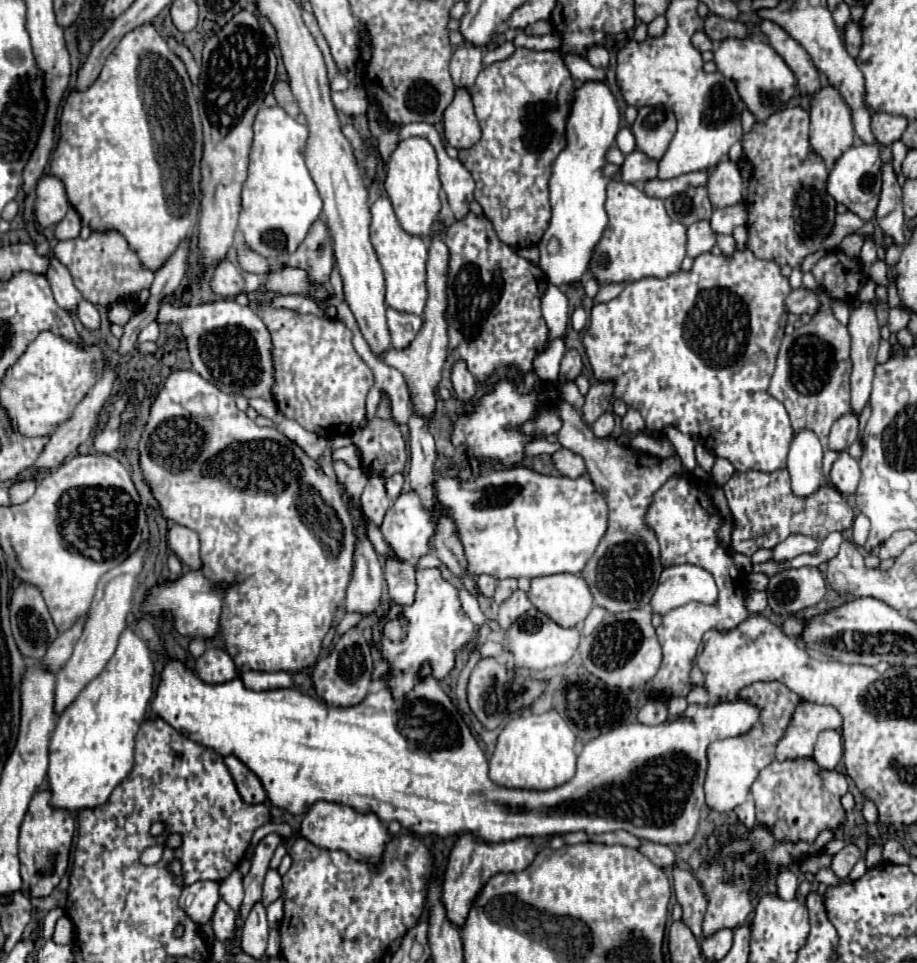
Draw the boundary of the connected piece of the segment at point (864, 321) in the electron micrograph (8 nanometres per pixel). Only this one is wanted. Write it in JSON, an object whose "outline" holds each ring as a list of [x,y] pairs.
{"outline":[[[861,304],[851,312],[849,320],[849,334],[851,334],[851,412],[861,414],[869,402],[873,370],[875,370],[875,356],[879,348],[879,326],[875,308],[871,304]]]}

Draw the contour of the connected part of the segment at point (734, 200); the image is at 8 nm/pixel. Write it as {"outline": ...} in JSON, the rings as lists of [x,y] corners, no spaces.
{"outline":[[[721,160],[709,176],[707,190],[713,208],[725,208],[743,202],[743,178],[737,164]]]}

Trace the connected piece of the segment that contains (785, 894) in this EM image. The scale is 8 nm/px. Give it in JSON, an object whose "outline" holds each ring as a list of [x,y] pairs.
{"outline":[[[781,870],[781,872],[777,874],[777,896],[779,896],[781,900],[791,900],[791,898],[795,898],[797,886],[799,886],[799,882],[797,882],[797,876],[795,876],[793,872]]]}

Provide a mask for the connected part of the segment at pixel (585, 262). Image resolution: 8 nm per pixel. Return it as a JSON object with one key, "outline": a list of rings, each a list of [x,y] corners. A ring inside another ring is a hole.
{"outline":[[[589,80],[573,90],[571,114],[567,118],[565,130],[567,146],[555,158],[553,174],[549,180],[553,218],[545,236],[539,242],[541,250],[539,268],[545,272],[547,280],[555,286],[581,280],[581,276],[587,272],[593,248],[601,240],[603,230],[607,226],[607,214],[603,204],[609,180],[603,176],[601,170],[605,166],[605,154],[619,132],[619,120],[621,116],[615,96],[611,94],[605,82]],[[551,238],[557,238],[559,242],[557,254],[547,252],[547,242]]]}

